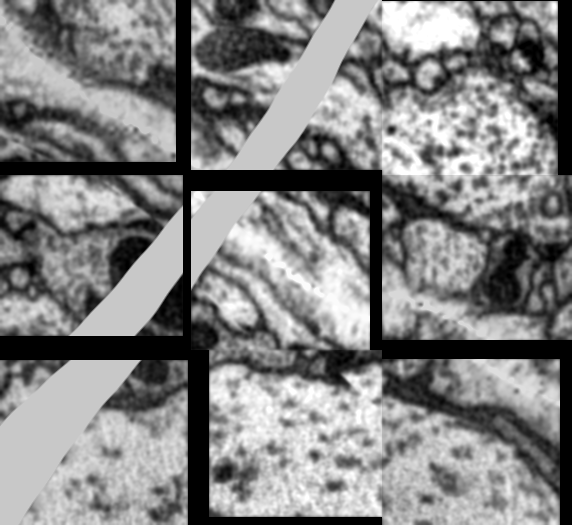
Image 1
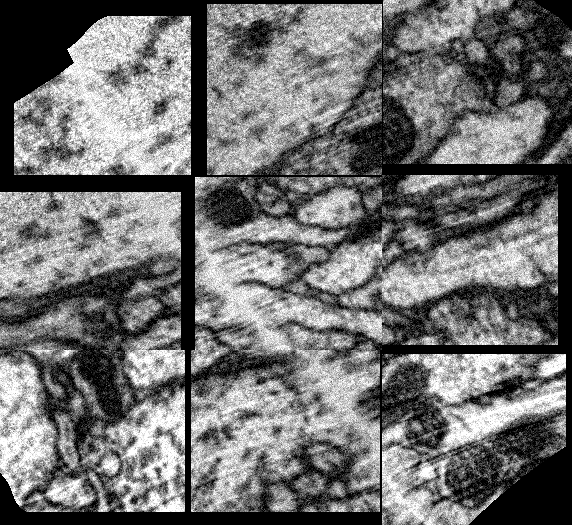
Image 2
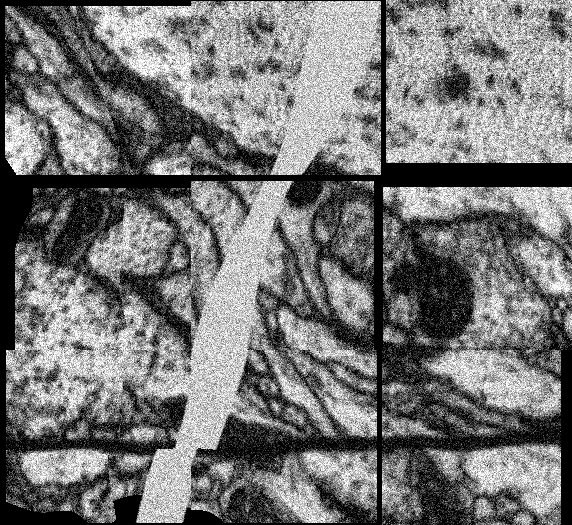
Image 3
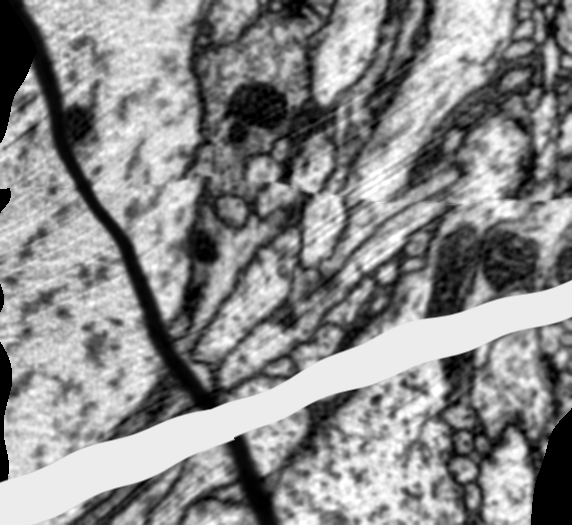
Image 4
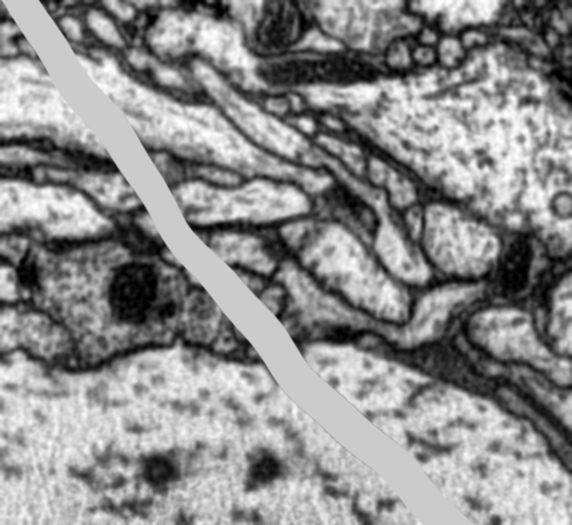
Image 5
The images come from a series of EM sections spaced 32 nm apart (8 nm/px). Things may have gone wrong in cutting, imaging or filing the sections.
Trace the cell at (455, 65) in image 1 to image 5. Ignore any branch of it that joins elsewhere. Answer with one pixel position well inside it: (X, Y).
(472, 38)

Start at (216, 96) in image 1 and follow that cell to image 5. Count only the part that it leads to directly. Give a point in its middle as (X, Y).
(278, 106)

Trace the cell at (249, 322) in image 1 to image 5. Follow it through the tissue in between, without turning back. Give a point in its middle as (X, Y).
(227, 247)

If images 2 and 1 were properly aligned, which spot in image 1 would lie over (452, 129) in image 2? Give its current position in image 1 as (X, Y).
(83, 228)

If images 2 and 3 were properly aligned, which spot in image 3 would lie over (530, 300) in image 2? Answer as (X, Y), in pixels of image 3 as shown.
(438, 480)

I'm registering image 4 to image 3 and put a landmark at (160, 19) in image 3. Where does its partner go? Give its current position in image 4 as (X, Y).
(87, 375)

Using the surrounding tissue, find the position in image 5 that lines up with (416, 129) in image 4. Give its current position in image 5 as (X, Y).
(156, 111)

